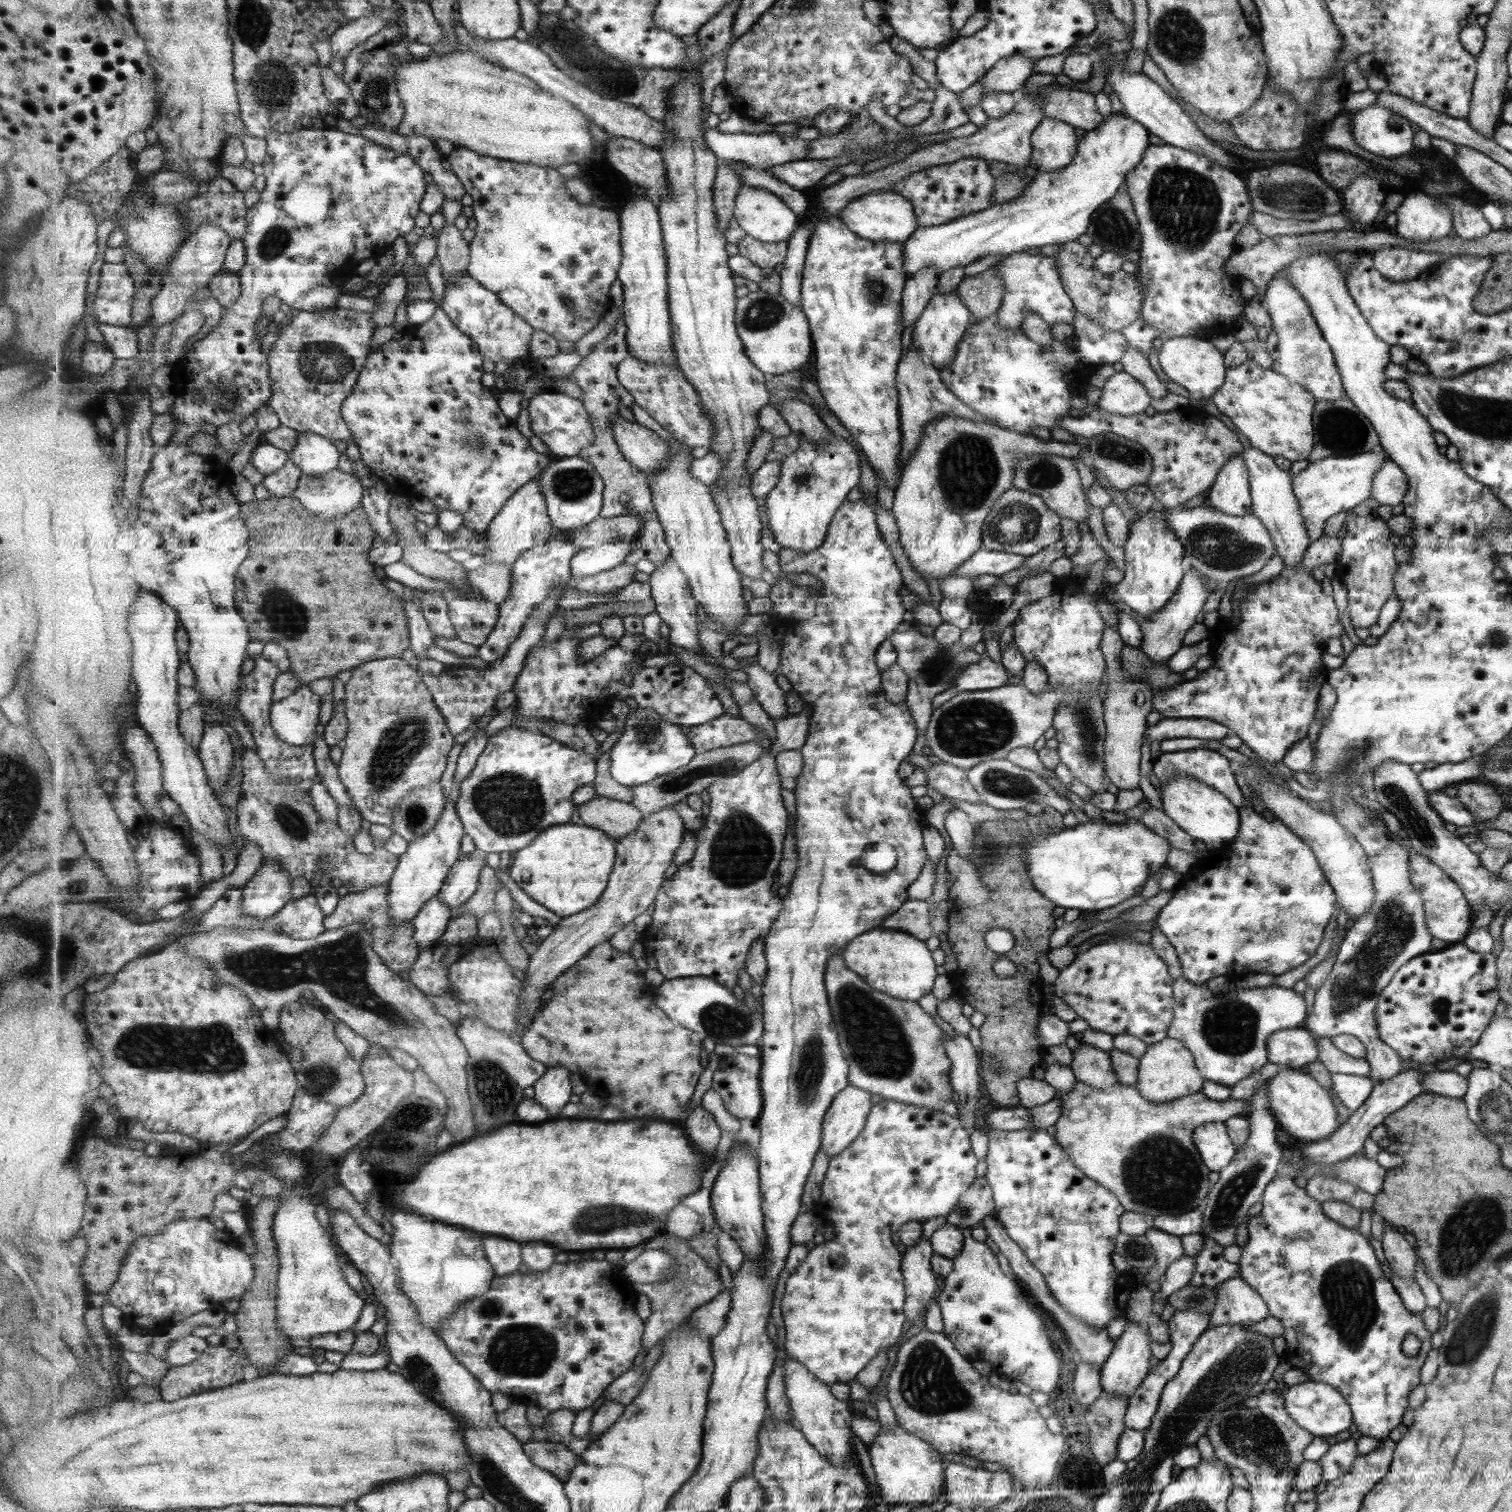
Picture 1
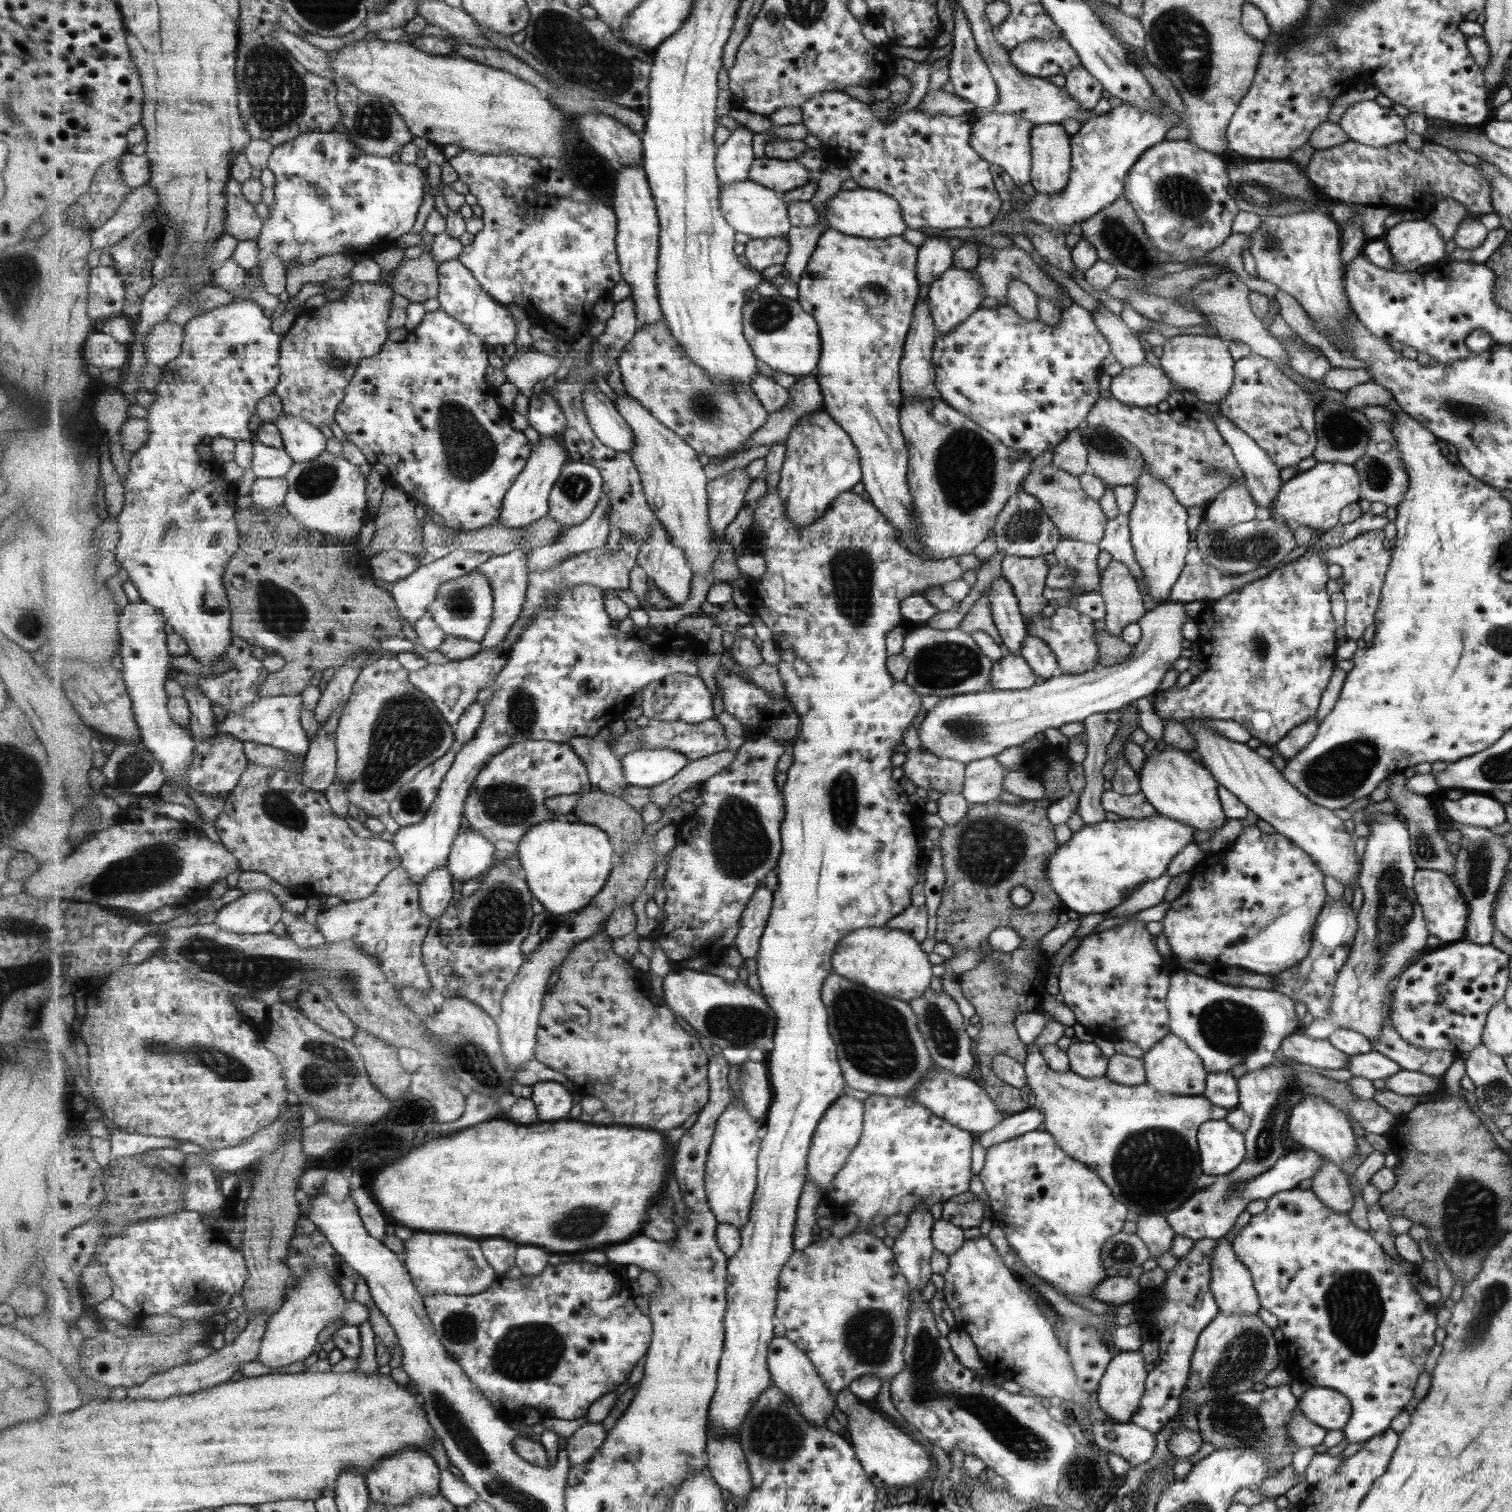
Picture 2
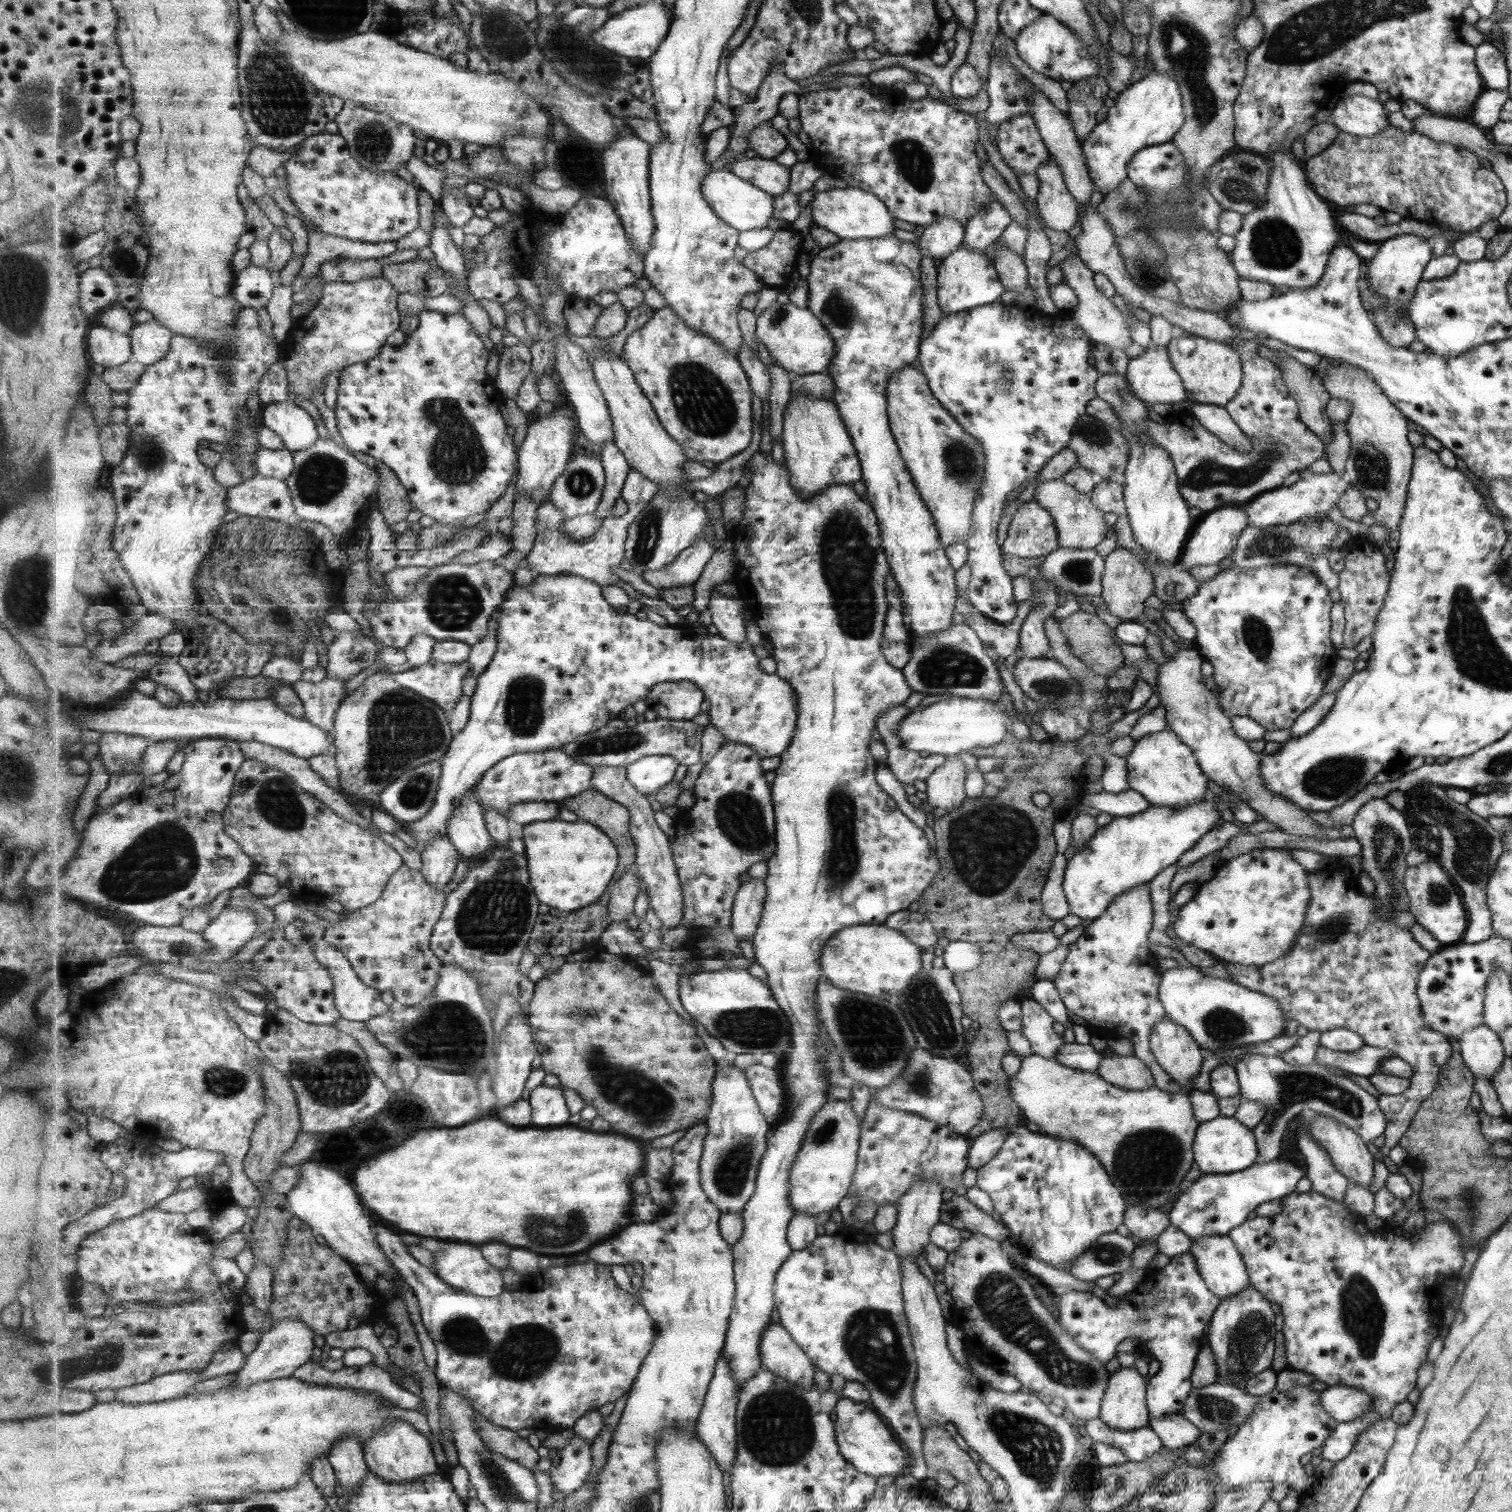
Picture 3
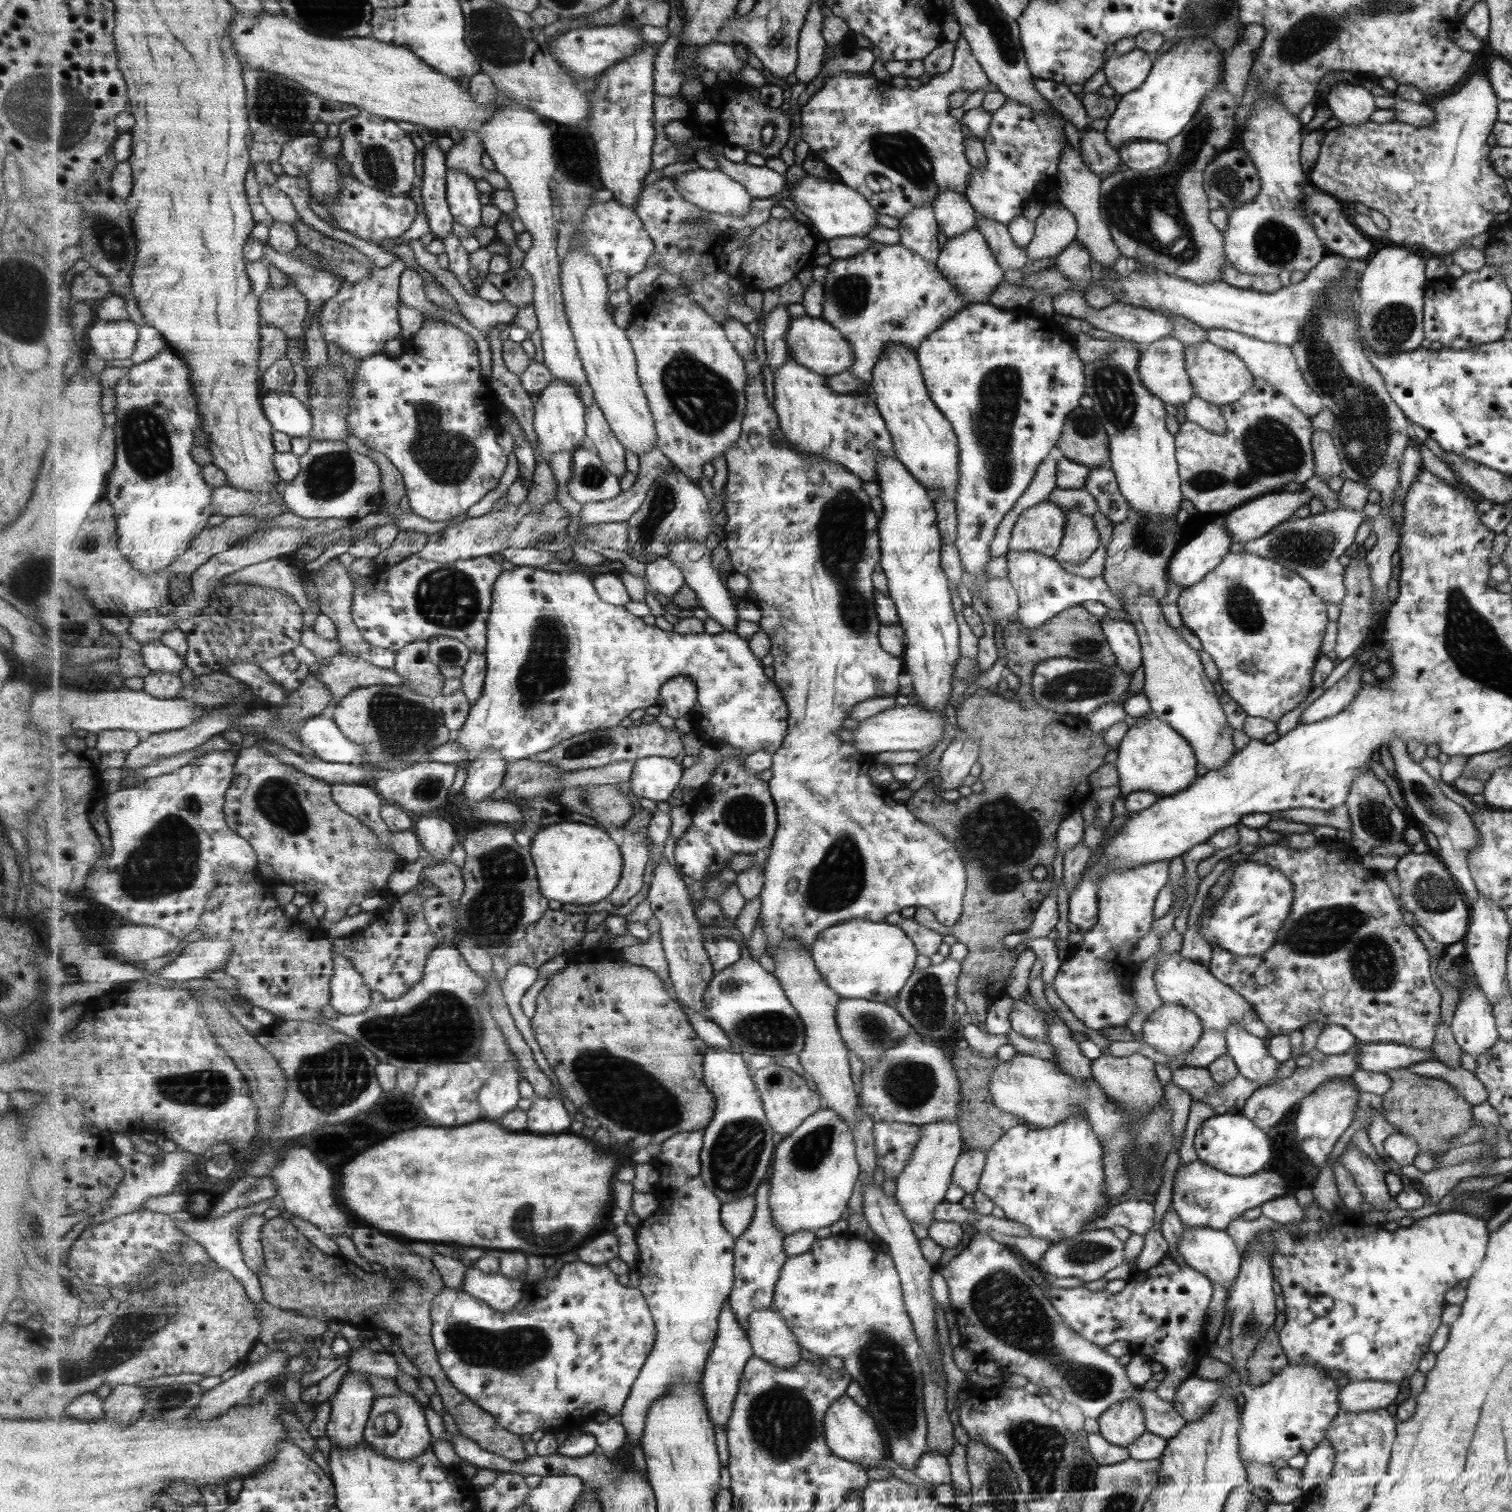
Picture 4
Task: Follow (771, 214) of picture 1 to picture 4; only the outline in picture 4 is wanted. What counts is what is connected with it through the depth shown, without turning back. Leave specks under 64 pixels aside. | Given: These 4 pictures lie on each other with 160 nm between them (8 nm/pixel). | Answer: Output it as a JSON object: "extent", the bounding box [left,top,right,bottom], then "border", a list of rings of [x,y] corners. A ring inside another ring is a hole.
{"extent":[672,168,755,217],"border":[[[699,168],[681,173],[672,179],[675,180],[675,184],[678,184],[679,192],[683,194],[687,201],[698,205],[699,208],[709,214],[716,213],[731,217],[745,217],[749,215],[751,205],[754,204],[755,198],[751,196],[749,190],[718,168],[711,170]]]}

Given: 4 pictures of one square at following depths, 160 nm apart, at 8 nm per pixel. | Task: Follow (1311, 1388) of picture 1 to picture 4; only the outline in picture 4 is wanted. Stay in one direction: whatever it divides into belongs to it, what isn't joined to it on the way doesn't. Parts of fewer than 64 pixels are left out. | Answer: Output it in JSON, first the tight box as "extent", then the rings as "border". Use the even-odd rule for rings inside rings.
{"extent":[1337,1380,1399,1412],"border":[[[1378,1380],[1349,1381],[1339,1388],[1337,1403],[1345,1412],[1384,1410],[1397,1396],[1399,1382]]]}

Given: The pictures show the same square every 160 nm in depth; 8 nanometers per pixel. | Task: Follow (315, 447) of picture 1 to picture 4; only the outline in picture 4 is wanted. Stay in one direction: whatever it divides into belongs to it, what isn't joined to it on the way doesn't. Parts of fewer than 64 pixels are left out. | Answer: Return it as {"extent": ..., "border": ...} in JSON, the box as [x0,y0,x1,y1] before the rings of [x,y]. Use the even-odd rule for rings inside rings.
{"extent":[262,390,314,438],"border":[[[288,390],[264,392],[262,405],[275,431],[284,432],[291,438],[312,438],[314,416],[310,408]]]}

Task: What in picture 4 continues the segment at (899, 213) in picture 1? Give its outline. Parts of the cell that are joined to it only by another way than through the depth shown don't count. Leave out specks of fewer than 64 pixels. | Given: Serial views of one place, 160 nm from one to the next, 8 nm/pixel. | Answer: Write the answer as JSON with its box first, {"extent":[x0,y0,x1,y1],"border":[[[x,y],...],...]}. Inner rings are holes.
{"extent":[786,175,878,243],"border":[[[808,175],[801,179],[799,183],[791,185],[787,183],[786,188],[791,190],[791,197],[797,210],[808,217],[820,235],[828,243],[832,239],[843,236],[867,236],[872,228],[878,226],[877,212],[871,208],[871,204],[862,197],[861,193],[855,192],[853,188],[844,182],[833,182],[831,180],[821,180],[813,175]]]}

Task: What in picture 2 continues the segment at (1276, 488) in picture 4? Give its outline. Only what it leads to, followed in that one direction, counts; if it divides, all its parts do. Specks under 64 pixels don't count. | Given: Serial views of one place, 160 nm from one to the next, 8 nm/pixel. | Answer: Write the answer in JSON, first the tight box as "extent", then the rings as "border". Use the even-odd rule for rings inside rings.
{"extent":[1085,355,1316,508],"border":[[[1249,355],[1235,361],[1234,380],[1230,390],[1218,403],[1218,412],[1242,429],[1278,466],[1279,470],[1301,463],[1312,456],[1316,443],[1314,427],[1314,400],[1299,385],[1283,375],[1267,357]],[[1099,396],[1085,421],[1089,426],[1104,426],[1134,444],[1142,453],[1145,464],[1150,466],[1151,474],[1162,480],[1185,508],[1204,508],[1227,485],[1244,484],[1243,472],[1238,468],[1232,450],[1224,443],[1207,413],[1194,410],[1181,413],[1169,408],[1149,414],[1143,408],[1123,404],[1111,396]],[[1301,428],[1307,434],[1303,444],[1295,444],[1287,437],[1291,430]]]}

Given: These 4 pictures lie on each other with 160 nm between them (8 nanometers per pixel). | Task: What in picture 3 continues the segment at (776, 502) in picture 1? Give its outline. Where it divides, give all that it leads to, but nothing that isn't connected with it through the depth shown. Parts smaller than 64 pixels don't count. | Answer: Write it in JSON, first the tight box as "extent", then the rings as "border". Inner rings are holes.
{"extent":[784,396,862,500],"border":[[[796,396],[787,407],[784,424],[785,464],[790,470],[798,495],[806,500],[814,498],[835,484],[852,485],[862,476],[861,462],[854,445],[854,437],[832,400],[815,396]]]}

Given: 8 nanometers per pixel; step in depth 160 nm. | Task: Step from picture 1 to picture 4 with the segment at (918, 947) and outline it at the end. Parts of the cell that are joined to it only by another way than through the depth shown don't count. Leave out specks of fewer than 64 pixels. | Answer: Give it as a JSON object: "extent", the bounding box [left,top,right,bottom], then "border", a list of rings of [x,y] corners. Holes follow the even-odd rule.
{"extent":[811,919,915,1003],"border":[[[853,919],[822,931],[811,948],[816,965],[827,976],[827,984],[835,988],[842,998],[867,999],[885,1003],[902,990],[906,980],[913,974],[915,948],[903,930],[884,922],[867,922]]]}

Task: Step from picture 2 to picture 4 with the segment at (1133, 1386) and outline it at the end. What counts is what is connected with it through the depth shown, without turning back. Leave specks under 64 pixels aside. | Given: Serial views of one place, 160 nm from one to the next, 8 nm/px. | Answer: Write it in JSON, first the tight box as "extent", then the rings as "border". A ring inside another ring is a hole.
{"extent":[1096,1399,1146,1448],"border":[[[1123,1399],[1106,1408],[1096,1419],[1099,1434],[1112,1445],[1127,1448],[1146,1430],[1145,1416],[1137,1400]]]}

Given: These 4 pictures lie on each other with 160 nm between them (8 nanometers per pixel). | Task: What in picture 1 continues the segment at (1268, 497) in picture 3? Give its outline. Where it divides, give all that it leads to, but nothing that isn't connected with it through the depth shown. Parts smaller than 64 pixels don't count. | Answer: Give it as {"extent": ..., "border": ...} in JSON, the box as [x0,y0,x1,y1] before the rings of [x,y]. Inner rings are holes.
{"extent":[1293,448,1384,542],"border":[[[1381,448],[1351,456],[1327,456],[1309,463],[1304,470],[1293,476],[1294,495],[1298,499],[1310,542],[1315,542],[1322,535],[1323,524],[1330,516],[1351,511],[1353,506],[1369,498],[1374,474],[1382,467],[1383,458],[1384,451]]]}

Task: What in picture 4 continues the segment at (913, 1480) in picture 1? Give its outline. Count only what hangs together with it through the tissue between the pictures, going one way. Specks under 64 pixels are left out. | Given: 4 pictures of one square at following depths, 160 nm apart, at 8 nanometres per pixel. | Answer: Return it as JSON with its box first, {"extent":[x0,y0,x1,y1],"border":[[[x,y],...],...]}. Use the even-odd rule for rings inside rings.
{"extent":[825,1394,888,1468],"border":[[[845,1394],[833,1403],[827,1413],[825,1420],[827,1442],[831,1450],[845,1460],[866,1468],[880,1466],[880,1462],[886,1457],[885,1454],[888,1454],[888,1450],[885,1450],[883,1440],[875,1428],[876,1423],[874,1417],[863,1406]]]}

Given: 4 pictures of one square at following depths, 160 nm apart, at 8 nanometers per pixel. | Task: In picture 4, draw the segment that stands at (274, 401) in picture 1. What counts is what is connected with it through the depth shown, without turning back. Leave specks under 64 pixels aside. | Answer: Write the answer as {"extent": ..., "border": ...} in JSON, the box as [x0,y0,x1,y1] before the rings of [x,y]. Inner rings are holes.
{"extent":[319,257,405,358],"border":[[[400,257],[381,269],[370,272],[367,278],[357,282],[342,281],[339,292],[319,310],[320,331],[326,344],[338,344],[344,356],[367,358],[386,353],[386,344],[393,339],[404,338],[403,326],[397,304],[401,301],[400,280],[405,272]]]}

